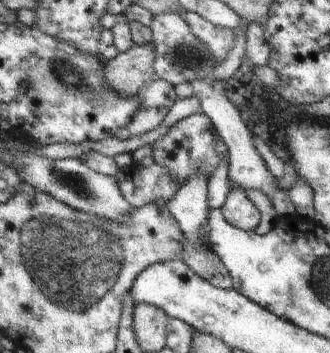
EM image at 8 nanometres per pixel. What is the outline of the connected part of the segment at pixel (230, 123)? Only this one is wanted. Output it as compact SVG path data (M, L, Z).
M197 79L189 84L194 88L195 95L201 102L202 111L211 119L218 137L228 148L229 168L227 172L229 180L244 190L247 190L247 188L261 190L273 204L278 217L295 215L295 206L293 206L288 192L284 189L279 189L281 182L271 175L267 165L265 165L265 161L263 161L263 157L253 146L251 138L253 138L255 130L247 129L247 125L243 123L243 118L240 118L240 111L237 107L225 97L217 86L211 86L210 80Z

